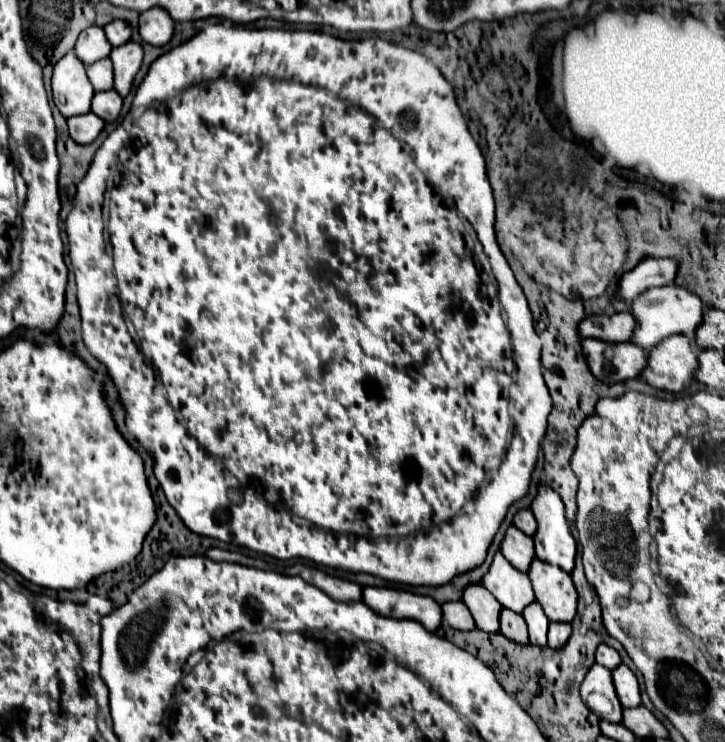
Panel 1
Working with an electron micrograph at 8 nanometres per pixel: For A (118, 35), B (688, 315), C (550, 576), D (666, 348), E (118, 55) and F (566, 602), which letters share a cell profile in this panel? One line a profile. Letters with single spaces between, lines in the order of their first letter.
A
B
C F
D
E

